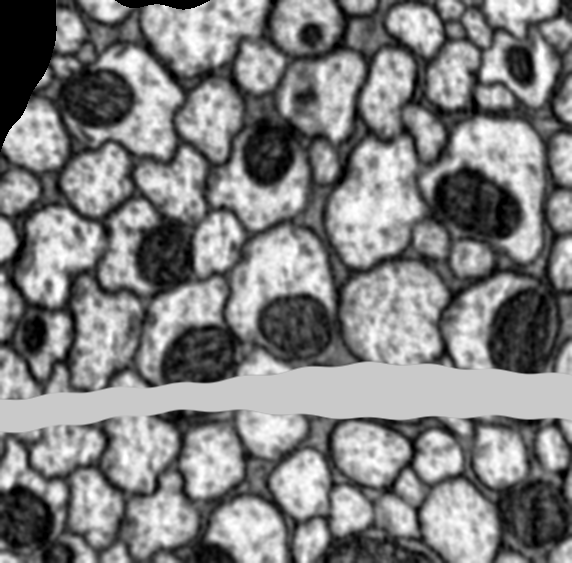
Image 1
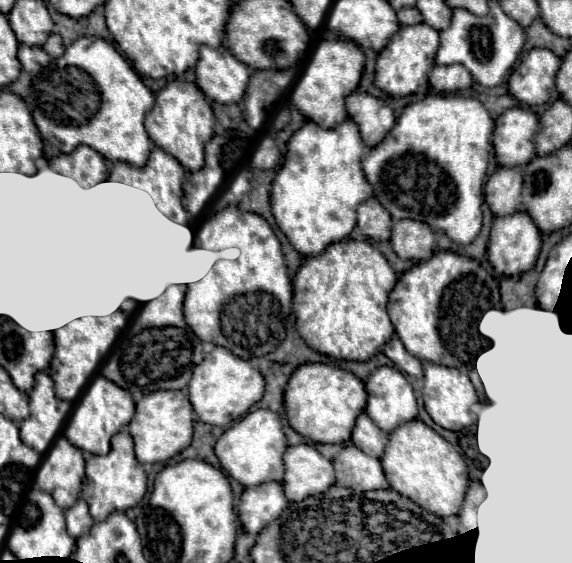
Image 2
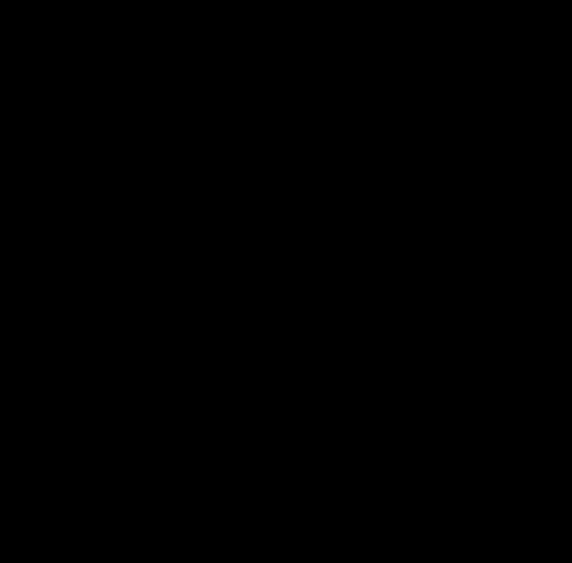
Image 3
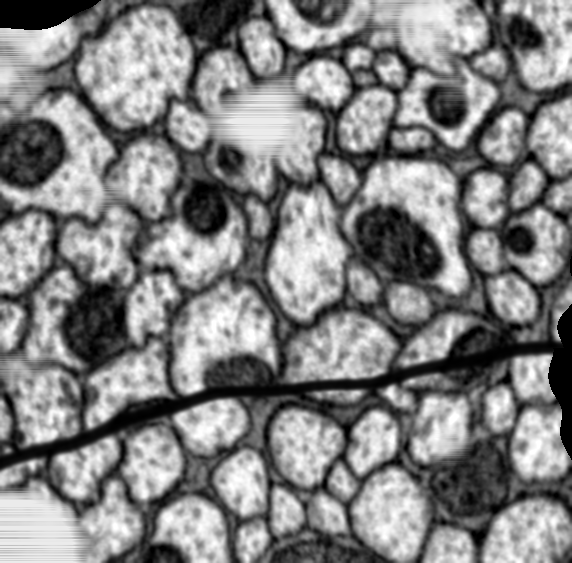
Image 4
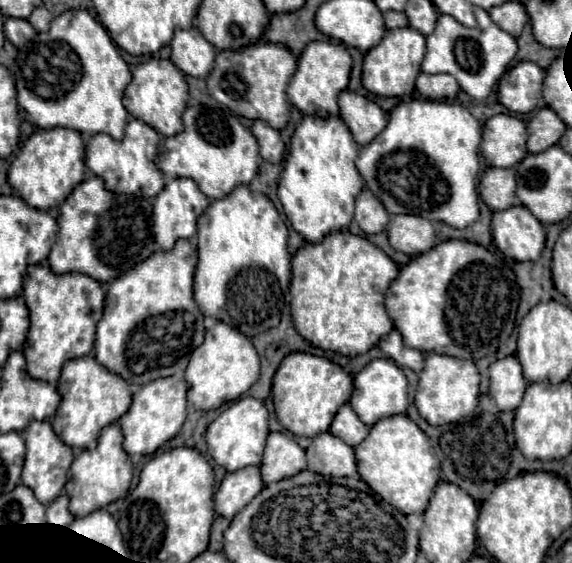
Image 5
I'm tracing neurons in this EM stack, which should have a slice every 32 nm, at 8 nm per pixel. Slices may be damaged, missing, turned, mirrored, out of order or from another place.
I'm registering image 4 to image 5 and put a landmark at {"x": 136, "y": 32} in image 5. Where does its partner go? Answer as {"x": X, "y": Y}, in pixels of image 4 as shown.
{"x": 126, "y": 107}

